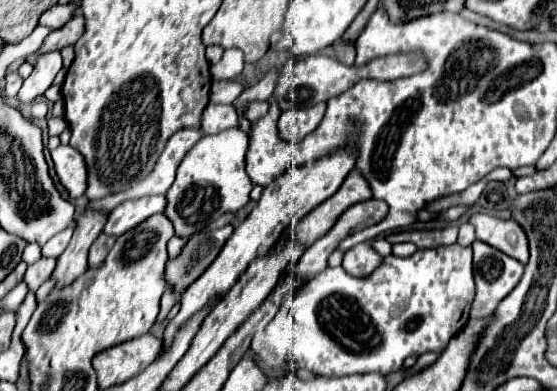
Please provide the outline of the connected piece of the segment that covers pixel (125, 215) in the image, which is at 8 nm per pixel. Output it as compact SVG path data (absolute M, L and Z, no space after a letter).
M164 195L124 201L110 213L108 223L104 227L104 233L120 237L122 233L134 229L134 225L140 225L148 217L152 217L156 213L164 213L164 209L166 209L166 197Z

